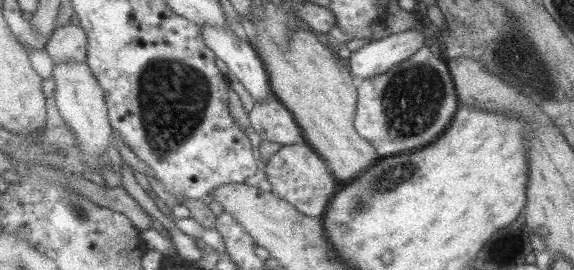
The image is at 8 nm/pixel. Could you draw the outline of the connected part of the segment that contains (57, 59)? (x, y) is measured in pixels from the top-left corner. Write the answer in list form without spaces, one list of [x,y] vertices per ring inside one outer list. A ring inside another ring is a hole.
[[[71,20],[68,24],[55,28],[44,48],[55,65],[67,60],[85,62],[87,45],[88,37],[84,27]]]

